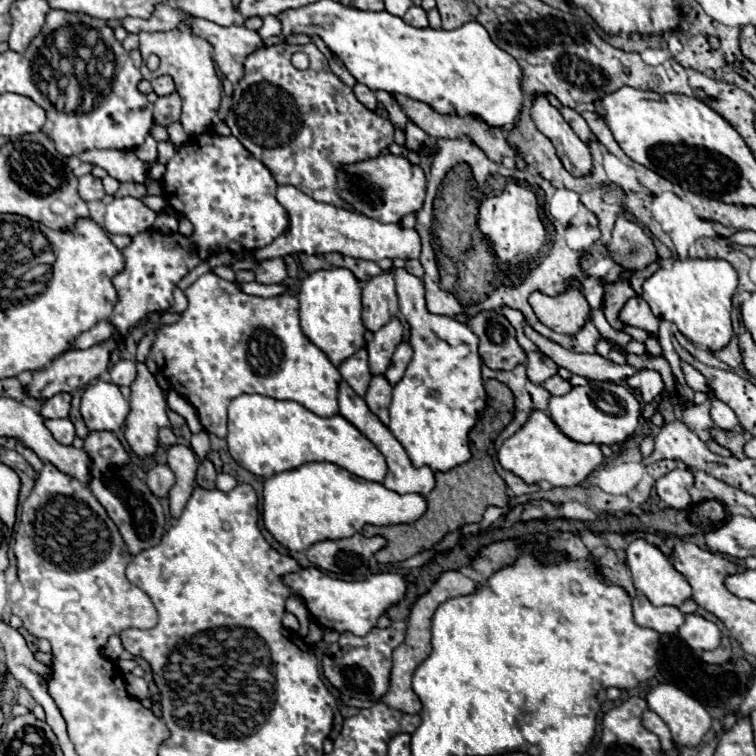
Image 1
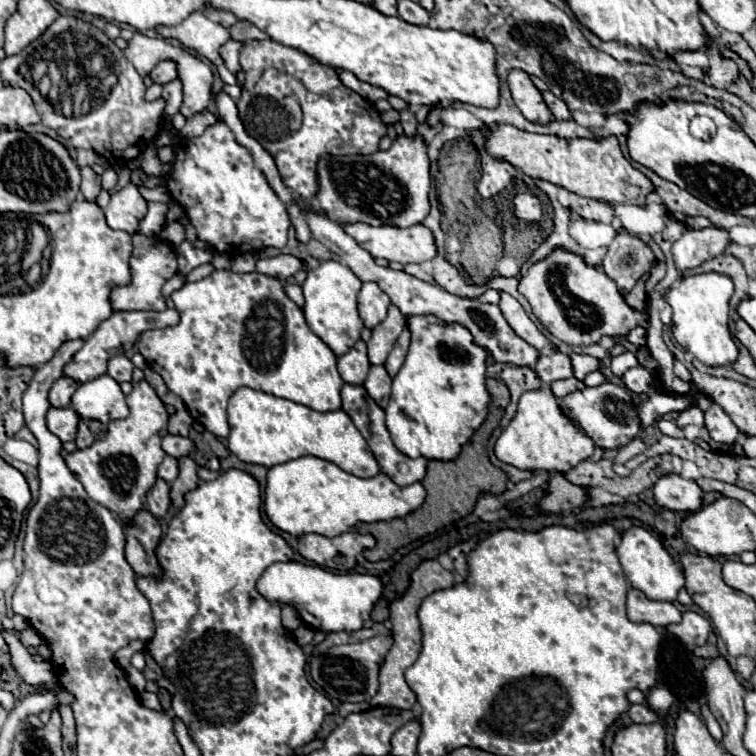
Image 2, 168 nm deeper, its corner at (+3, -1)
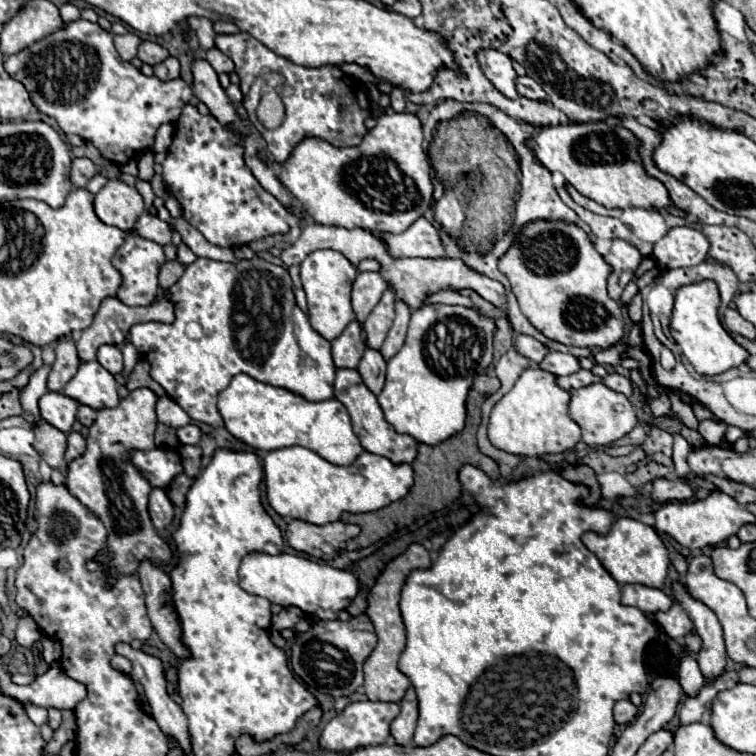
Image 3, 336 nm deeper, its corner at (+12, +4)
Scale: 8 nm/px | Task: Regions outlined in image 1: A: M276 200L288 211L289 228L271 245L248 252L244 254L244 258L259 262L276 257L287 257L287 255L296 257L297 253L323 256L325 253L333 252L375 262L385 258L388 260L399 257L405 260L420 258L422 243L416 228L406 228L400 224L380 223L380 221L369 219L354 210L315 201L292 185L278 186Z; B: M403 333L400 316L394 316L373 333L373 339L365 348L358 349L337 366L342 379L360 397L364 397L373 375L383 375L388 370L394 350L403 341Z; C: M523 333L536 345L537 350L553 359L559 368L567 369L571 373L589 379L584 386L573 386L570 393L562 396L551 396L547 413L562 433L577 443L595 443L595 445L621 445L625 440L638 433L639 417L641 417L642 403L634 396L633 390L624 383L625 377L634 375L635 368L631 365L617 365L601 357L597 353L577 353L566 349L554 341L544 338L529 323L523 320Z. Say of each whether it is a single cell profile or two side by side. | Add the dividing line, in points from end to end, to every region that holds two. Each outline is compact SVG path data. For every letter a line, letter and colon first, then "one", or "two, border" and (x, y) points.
A: one
B: two, border (365, 347), (368, 368), (372, 376)
C: two, border (589, 381), (612, 380), (623, 383)

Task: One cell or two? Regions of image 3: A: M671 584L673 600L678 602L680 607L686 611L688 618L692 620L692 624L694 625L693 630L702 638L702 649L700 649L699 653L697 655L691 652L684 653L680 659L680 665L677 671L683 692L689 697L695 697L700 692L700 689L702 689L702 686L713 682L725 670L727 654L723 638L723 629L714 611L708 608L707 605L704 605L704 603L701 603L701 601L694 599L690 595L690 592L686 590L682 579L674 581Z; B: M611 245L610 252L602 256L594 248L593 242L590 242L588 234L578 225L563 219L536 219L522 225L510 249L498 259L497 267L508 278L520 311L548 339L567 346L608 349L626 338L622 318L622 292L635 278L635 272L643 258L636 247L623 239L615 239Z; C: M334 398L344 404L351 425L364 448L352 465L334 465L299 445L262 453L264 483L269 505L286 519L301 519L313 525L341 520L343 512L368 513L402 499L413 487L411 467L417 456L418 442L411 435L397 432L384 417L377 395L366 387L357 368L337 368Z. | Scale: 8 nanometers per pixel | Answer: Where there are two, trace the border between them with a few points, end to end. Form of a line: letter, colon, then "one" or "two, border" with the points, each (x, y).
A: two, border (696, 655), (700, 669), (705, 683)
B: two, border (604, 256), (603, 258), (612, 268), (606, 280), (607, 293), (620, 302)
C: two, border (364, 450), (382, 454), (393, 462), (408, 462), (410, 464)

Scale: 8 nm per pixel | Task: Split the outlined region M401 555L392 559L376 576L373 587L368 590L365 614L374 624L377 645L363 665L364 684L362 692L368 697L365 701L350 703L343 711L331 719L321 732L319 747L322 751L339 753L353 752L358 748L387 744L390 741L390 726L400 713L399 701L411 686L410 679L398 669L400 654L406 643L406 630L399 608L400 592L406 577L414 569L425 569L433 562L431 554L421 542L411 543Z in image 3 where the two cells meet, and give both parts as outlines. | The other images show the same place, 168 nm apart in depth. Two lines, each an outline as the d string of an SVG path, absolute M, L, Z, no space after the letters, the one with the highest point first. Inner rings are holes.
M421 542L411 543L401 555L392 559L384 567L380 575L376 576L373 587L368 590L366 597L367 608L365 614L374 624L377 635L377 645L374 651L366 658L363 665L364 684L362 692L369 701L381 701L381 703L399 703L404 698L405 691L411 686L410 679L398 669L400 654L406 643L406 630L399 608L400 592L406 581L406 577L414 569L425 569L433 562L431 554Z
M369 699L350 703L325 725L326 727L321 732L321 737L319 737L319 747L322 751L339 753L343 751L353 752L358 748L387 744L391 736L391 723L399 713L399 703L381 703L381 701L369 701Z

